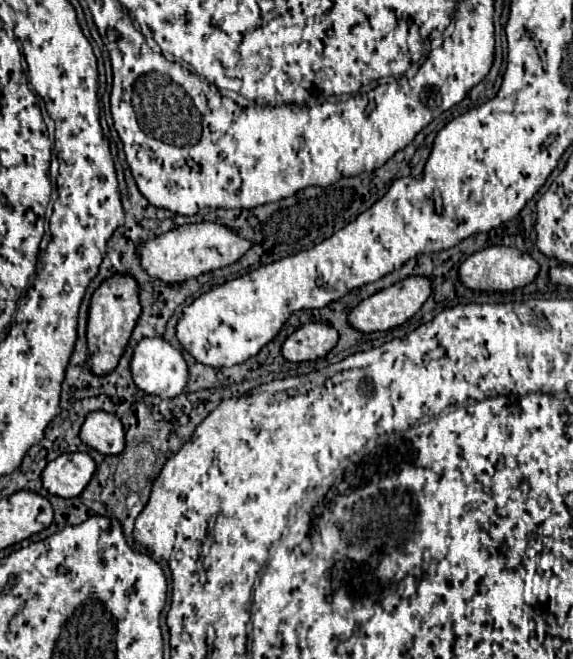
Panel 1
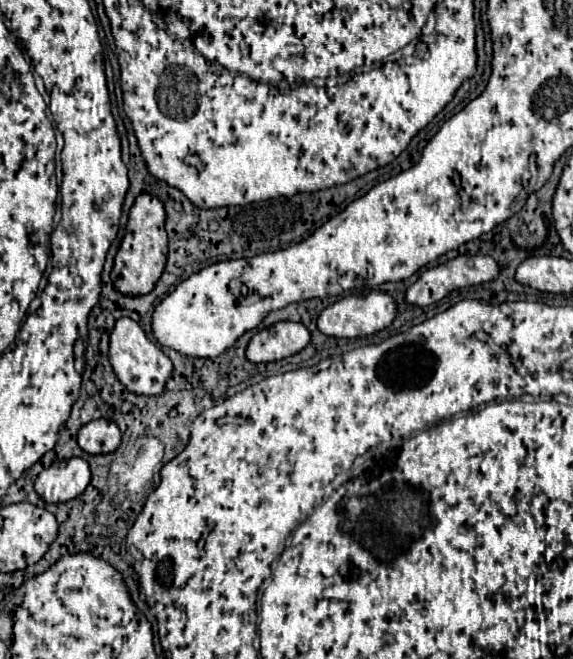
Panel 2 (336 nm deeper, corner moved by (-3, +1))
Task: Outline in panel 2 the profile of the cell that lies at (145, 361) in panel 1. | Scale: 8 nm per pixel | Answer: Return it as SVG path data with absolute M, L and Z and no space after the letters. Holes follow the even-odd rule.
M123 317L117 321L117 325L111 331L109 341L109 361L117 375L117 379L133 393L137 395L159 395L165 389L165 383L173 371L171 359L153 343L147 339L139 323L135 323L129 317Z

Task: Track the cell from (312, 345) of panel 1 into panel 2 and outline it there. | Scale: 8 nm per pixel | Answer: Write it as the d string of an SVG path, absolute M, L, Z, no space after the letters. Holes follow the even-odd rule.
M279 321L257 331L247 343L245 357L251 363L269 363L299 353L309 345L309 331L303 323Z

